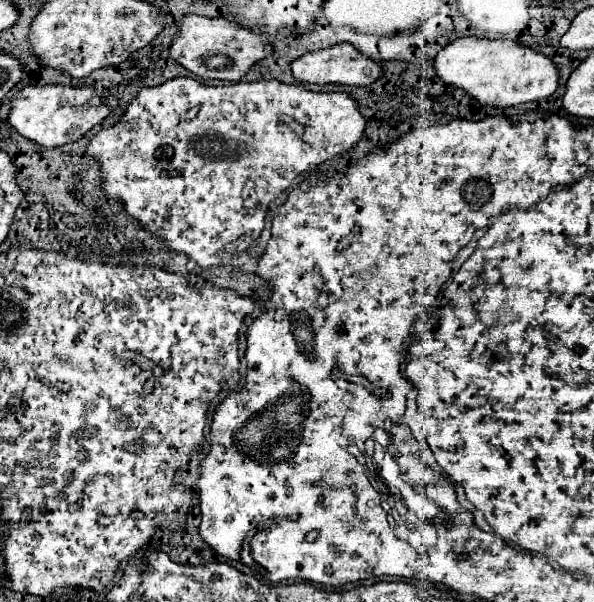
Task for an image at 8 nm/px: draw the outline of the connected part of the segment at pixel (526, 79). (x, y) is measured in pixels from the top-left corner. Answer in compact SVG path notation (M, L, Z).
M456 38L434 60L438 78L446 84L466 90L480 104L508 108L530 100L542 100L558 90L560 72L556 62L542 52L522 46L514 40Z

